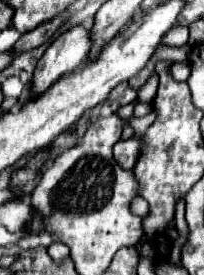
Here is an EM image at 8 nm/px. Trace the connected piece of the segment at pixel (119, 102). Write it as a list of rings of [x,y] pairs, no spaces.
[[[121,82],[117,84],[111,92],[109,92],[109,102],[111,102],[111,108],[113,112],[117,112],[121,106],[133,102],[137,98],[137,92],[127,84],[127,82]]]

